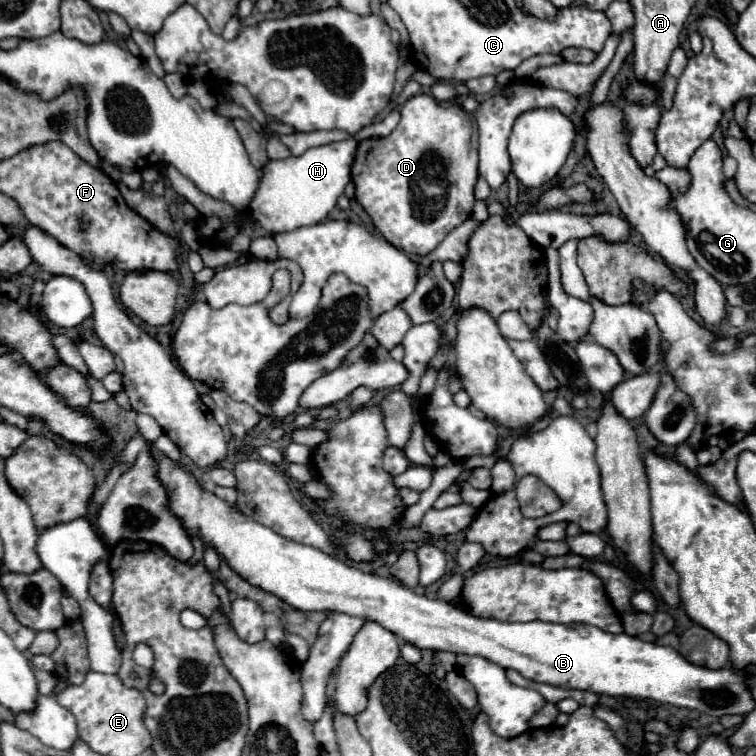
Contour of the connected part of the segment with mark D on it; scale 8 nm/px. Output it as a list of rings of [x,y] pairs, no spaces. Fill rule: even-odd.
[[[415,94],[401,106],[401,122],[389,136],[359,142],[353,164],[355,196],[385,240],[399,250],[407,250],[407,254],[425,256],[439,246],[453,228],[471,218],[475,204],[473,188],[477,182],[475,134],[477,124],[473,116],[461,106],[453,104],[443,108],[431,96]]]

